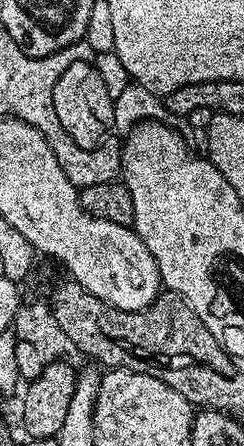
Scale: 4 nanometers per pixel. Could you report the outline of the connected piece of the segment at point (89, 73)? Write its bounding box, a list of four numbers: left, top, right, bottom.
[53,59,113,148]

